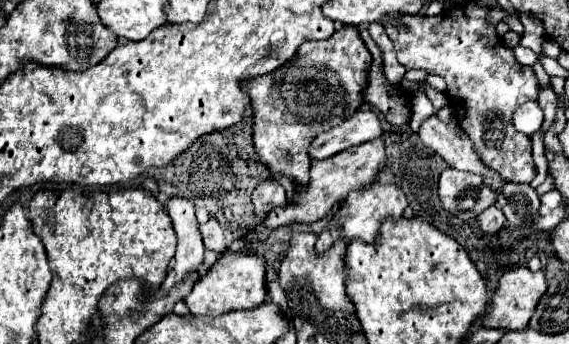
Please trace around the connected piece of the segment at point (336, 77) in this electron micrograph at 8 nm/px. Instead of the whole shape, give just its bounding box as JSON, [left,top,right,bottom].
[245,25,371,185]

